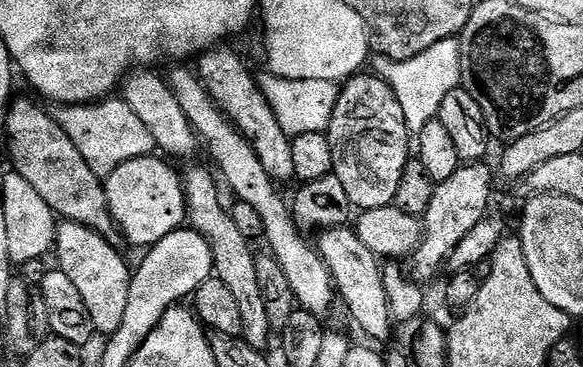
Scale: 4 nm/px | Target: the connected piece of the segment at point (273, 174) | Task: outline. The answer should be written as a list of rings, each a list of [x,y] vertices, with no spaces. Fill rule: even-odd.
[[[228,46],[209,48],[199,57],[198,75],[204,83],[204,89],[212,96],[221,112],[235,124],[243,136],[250,142],[254,154],[258,154],[258,162],[270,178],[277,182],[291,181],[294,177],[294,150],[290,137],[278,126],[278,118],[274,118],[274,110],[270,102],[266,102],[266,94],[262,94],[259,79],[244,65],[244,60]]]

